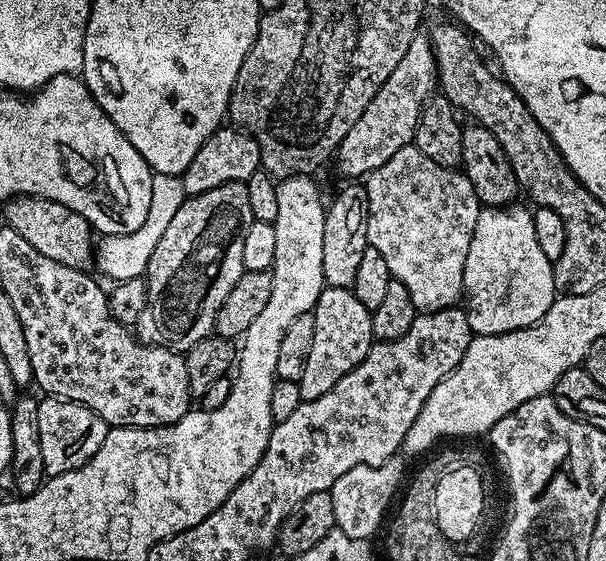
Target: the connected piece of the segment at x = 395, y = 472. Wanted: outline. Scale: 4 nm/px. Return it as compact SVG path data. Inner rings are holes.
M394 455L378 465L351 467L347 475L339 475L339 479L335 479L333 486L327 491L331 495L331 507L335 507L335 526L339 532L360 541L373 539L389 504L393 501L393 496L397 493L397 488L399 493L406 480L405 465L399 458L400 456Z

